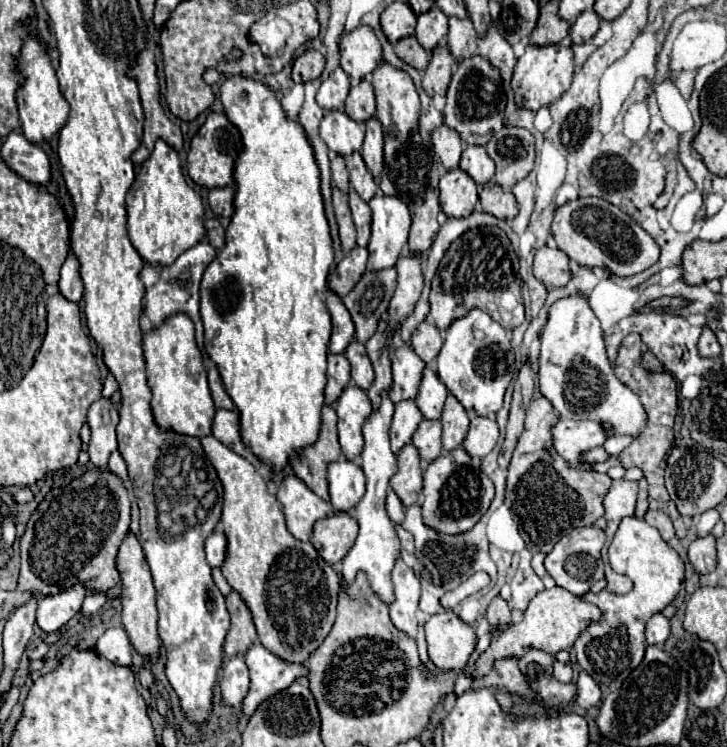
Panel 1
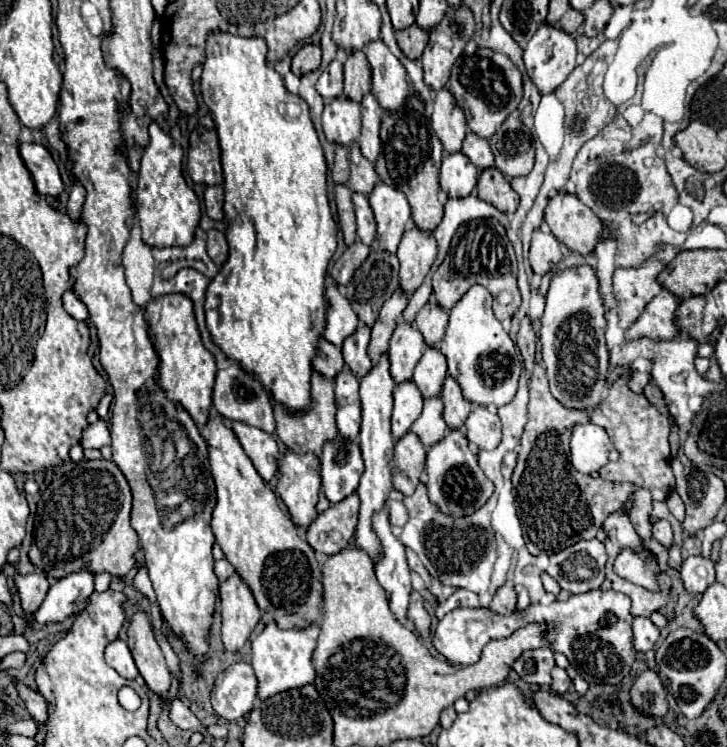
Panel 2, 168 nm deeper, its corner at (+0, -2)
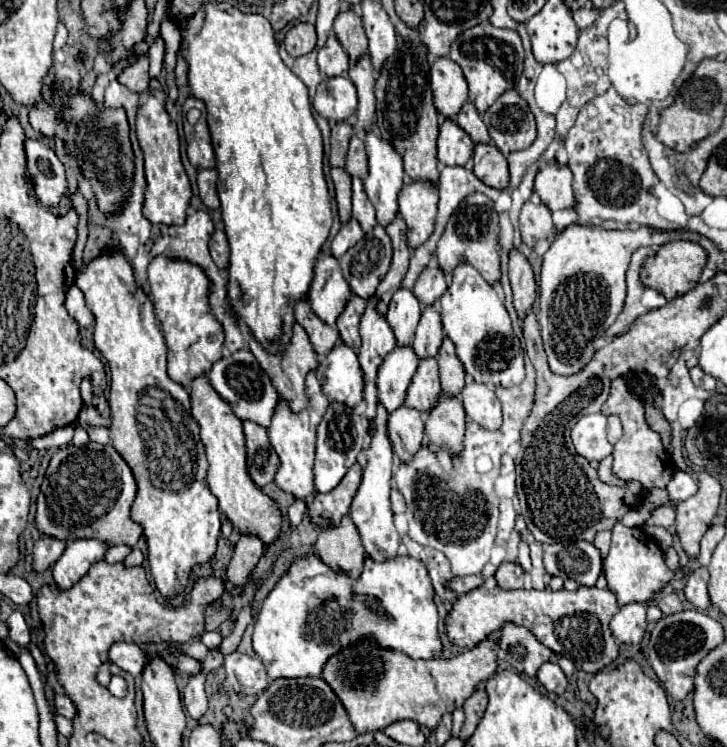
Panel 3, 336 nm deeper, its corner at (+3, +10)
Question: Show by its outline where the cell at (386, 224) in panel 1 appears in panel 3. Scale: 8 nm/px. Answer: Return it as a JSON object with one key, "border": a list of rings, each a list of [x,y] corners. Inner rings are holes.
{"border":[[[370,128],[368,132],[364,132],[364,144],[366,144],[366,152],[368,152],[368,176],[364,180],[364,190],[372,202],[372,206],[376,208],[376,218],[382,226],[388,226],[396,212],[398,212],[398,192],[404,184],[404,166],[400,160],[400,154],[396,152],[396,148],[392,148],[392,144],[388,144],[388,140],[384,140],[376,128]]]}

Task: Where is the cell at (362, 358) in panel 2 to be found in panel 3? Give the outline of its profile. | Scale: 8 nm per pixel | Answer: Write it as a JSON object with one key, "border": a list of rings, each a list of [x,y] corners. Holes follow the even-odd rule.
{"border":[[[352,294],[352,298],[348,300],[344,312],[336,320],[336,326],[340,330],[342,342],[346,342],[352,348],[358,348],[362,344],[358,326],[360,326],[360,316],[364,314],[364,308],[366,308],[366,300],[356,296],[356,294]]]}

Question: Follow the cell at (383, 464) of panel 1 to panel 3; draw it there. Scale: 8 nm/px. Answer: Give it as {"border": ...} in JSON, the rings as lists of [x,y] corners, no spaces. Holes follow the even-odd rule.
{"border":[[[376,296],[368,298],[368,306],[360,320],[360,338],[362,346],[358,348],[360,366],[364,370],[364,400],[366,400],[366,412],[364,416],[372,420],[376,416],[376,404],[378,404],[378,390],[376,390],[376,372],[380,366],[380,360],[396,346],[396,338],[392,328],[386,322],[386,316],[378,312],[376,308],[378,300]]]}

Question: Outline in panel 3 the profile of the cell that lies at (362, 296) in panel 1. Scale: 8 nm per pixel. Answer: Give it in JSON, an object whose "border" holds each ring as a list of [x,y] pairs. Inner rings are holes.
{"border":[[[376,226],[338,260],[352,292],[360,298],[370,298],[392,262],[390,236],[382,226]]]}

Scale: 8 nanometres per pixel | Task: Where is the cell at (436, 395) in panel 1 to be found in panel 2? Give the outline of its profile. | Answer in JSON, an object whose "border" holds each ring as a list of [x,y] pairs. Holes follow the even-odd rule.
{"border":[[[425,348],[421,360],[415,368],[415,374],[413,374],[413,382],[419,388],[419,392],[423,394],[423,398],[439,396],[445,378],[447,378],[445,356],[437,348]]]}

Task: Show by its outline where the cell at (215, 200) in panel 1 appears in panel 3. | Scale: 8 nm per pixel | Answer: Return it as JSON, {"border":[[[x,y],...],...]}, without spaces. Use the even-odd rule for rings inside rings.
{"border":[[[198,170],[198,192],[200,192],[202,202],[208,208],[220,208],[220,200],[216,194],[216,182],[218,182],[216,170]]]}

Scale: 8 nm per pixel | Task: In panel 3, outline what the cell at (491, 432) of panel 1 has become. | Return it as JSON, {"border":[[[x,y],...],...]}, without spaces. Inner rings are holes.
{"border":[[[468,378],[460,396],[462,396],[464,408],[466,408],[468,420],[472,420],[488,430],[500,428],[502,410],[500,410],[500,400],[492,386],[476,384],[474,380]]]}

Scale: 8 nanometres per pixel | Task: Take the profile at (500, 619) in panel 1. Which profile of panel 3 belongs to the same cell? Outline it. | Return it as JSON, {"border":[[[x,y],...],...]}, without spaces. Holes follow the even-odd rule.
{"border":[[[502,562],[494,576],[498,580],[498,586],[504,590],[524,588],[524,570],[516,562]]]}

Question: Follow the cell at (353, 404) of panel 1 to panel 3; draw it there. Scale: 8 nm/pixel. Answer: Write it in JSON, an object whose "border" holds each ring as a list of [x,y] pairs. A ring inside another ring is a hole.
{"border":[[[338,342],[326,356],[320,358],[318,376],[322,390],[330,400],[356,406],[364,392],[364,374],[356,356],[356,350],[344,342]]]}

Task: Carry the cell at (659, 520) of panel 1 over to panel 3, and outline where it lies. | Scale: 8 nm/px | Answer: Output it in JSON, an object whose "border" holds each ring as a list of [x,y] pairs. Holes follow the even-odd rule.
{"border":[[[660,506],[660,508],[656,508],[656,510],[652,512],[652,516],[650,516],[648,522],[650,522],[650,524],[656,524],[656,526],[670,528],[670,526],[674,524],[674,508],[670,508],[670,506]]]}

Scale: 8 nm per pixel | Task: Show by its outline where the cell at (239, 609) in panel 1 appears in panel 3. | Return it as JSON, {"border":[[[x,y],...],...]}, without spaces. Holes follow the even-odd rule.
{"border":[[[252,534],[240,536],[234,556],[230,560],[230,566],[228,566],[228,582],[234,584],[234,592],[240,592],[240,586],[248,582],[250,572],[254,570],[254,566],[258,564],[262,556],[262,548],[264,544],[258,536],[252,536]]]}

